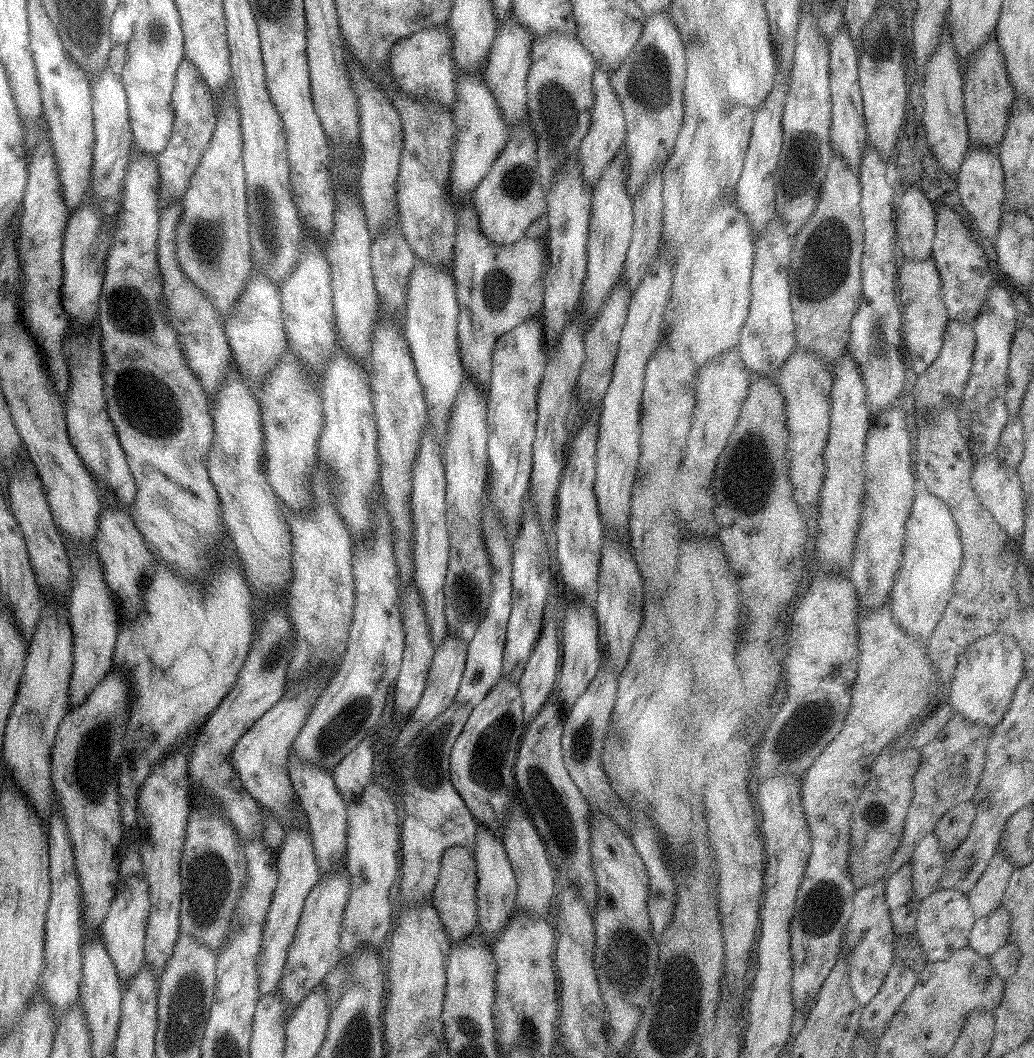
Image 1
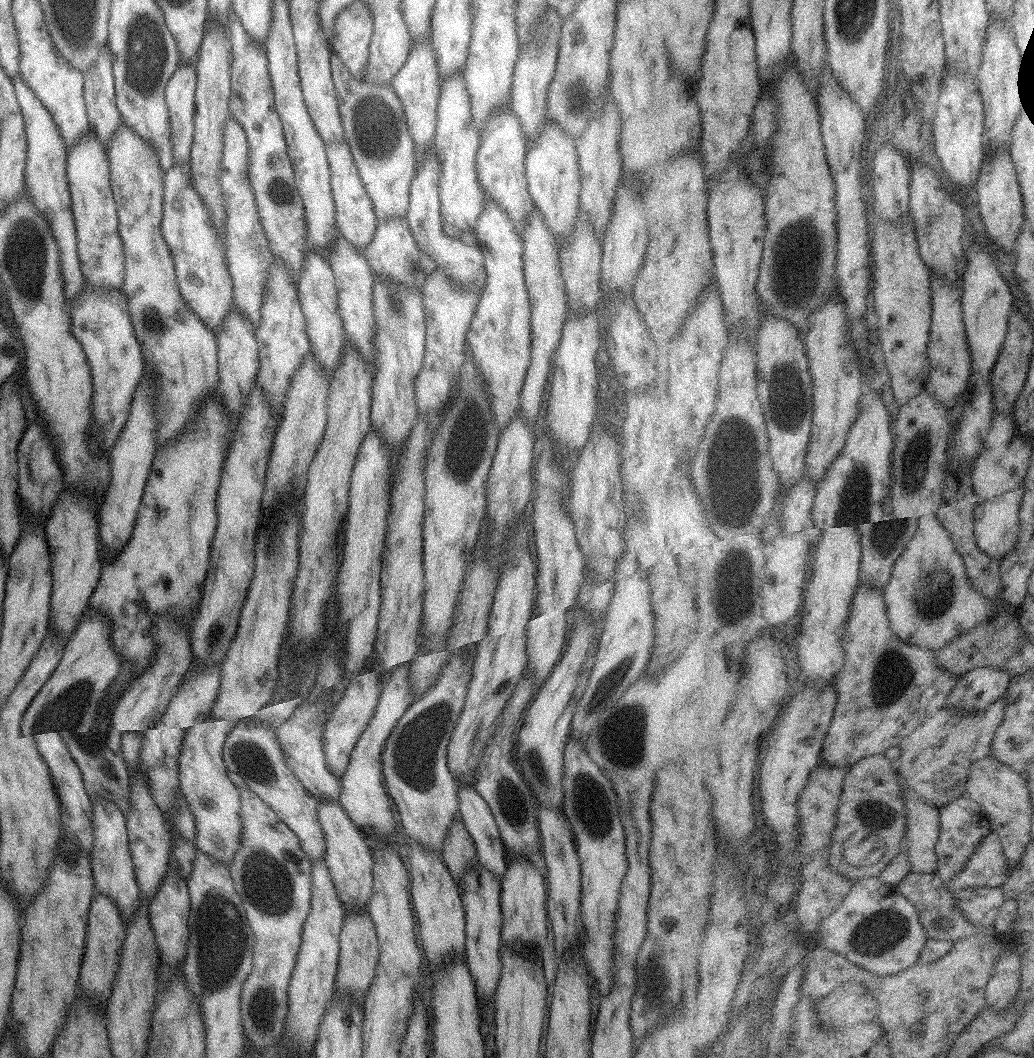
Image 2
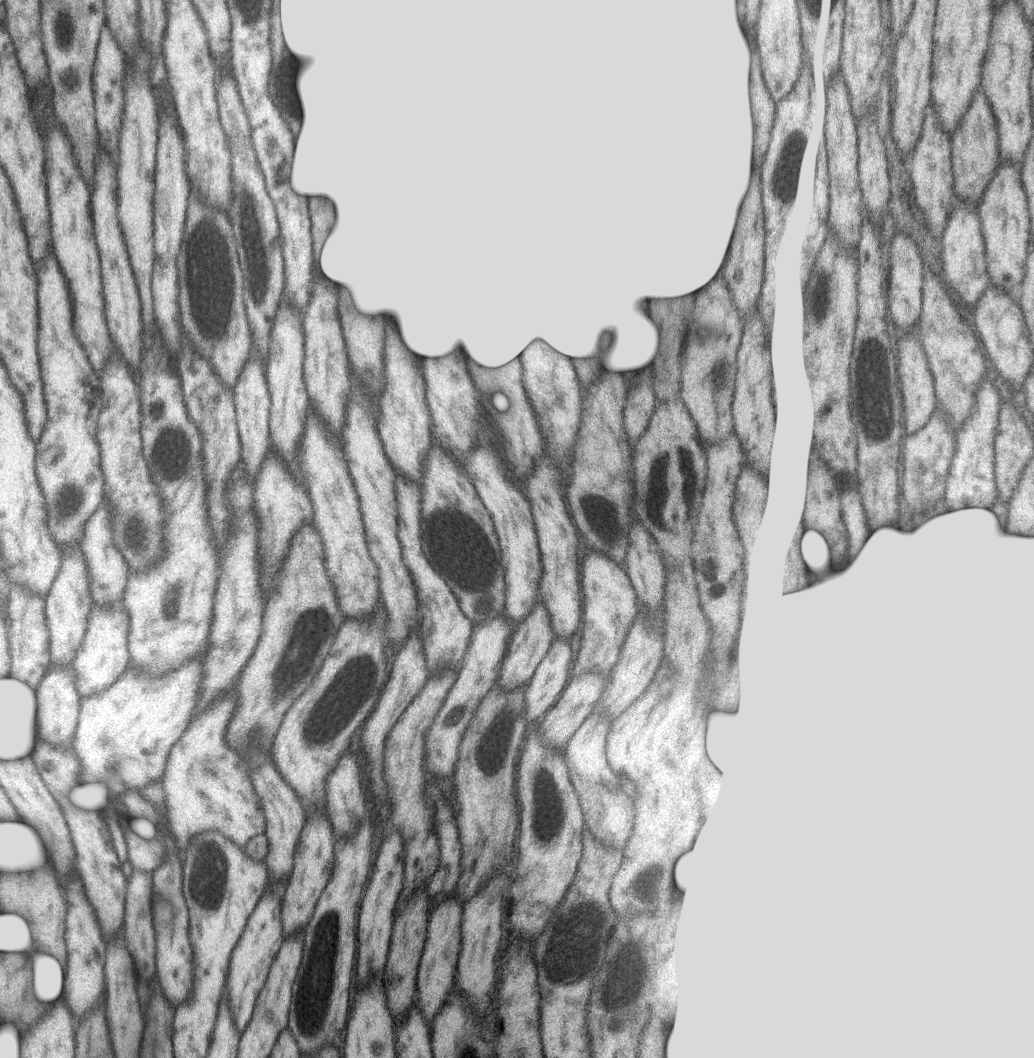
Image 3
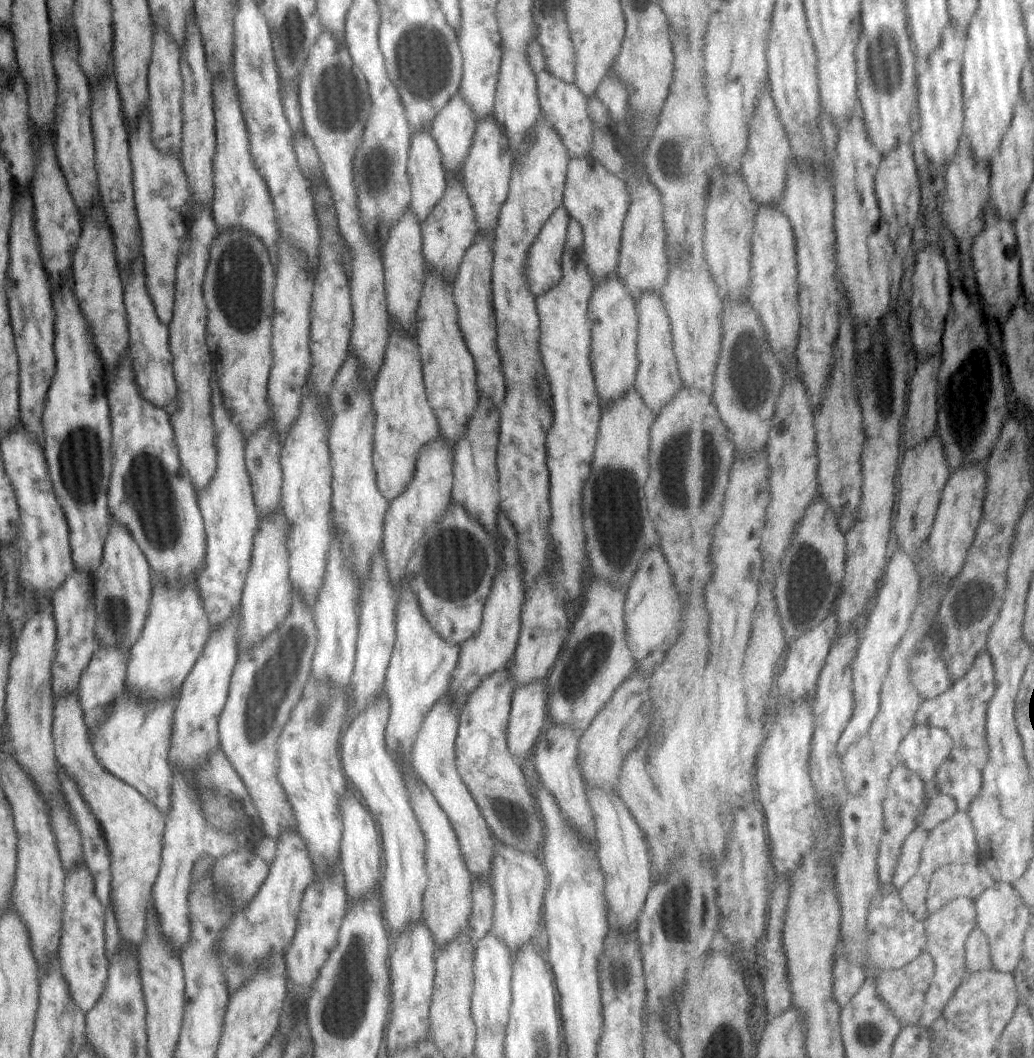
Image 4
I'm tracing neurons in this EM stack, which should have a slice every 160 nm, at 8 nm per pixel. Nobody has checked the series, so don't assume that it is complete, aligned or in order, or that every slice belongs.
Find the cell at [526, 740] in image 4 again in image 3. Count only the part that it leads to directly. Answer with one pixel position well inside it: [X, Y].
[550, 677]

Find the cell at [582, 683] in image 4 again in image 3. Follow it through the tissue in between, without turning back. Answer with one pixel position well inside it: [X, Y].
[610, 600]

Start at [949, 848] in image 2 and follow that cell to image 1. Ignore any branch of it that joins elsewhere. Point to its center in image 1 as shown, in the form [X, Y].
[955, 829]

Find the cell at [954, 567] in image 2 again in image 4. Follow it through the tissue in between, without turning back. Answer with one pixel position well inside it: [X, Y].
[887, 626]

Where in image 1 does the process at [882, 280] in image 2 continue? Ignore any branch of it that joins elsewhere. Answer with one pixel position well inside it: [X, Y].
[920, 290]

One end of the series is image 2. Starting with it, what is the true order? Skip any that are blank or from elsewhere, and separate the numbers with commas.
2, 1, 3, 4

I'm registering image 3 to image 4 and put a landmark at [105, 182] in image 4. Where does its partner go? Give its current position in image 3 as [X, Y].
[82, 195]

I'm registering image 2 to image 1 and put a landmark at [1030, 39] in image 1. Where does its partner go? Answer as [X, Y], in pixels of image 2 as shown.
[1014, 19]

